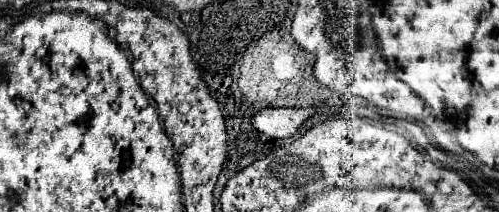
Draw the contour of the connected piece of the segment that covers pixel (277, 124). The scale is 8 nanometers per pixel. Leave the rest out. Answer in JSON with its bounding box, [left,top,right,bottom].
[253,109,315,139]

